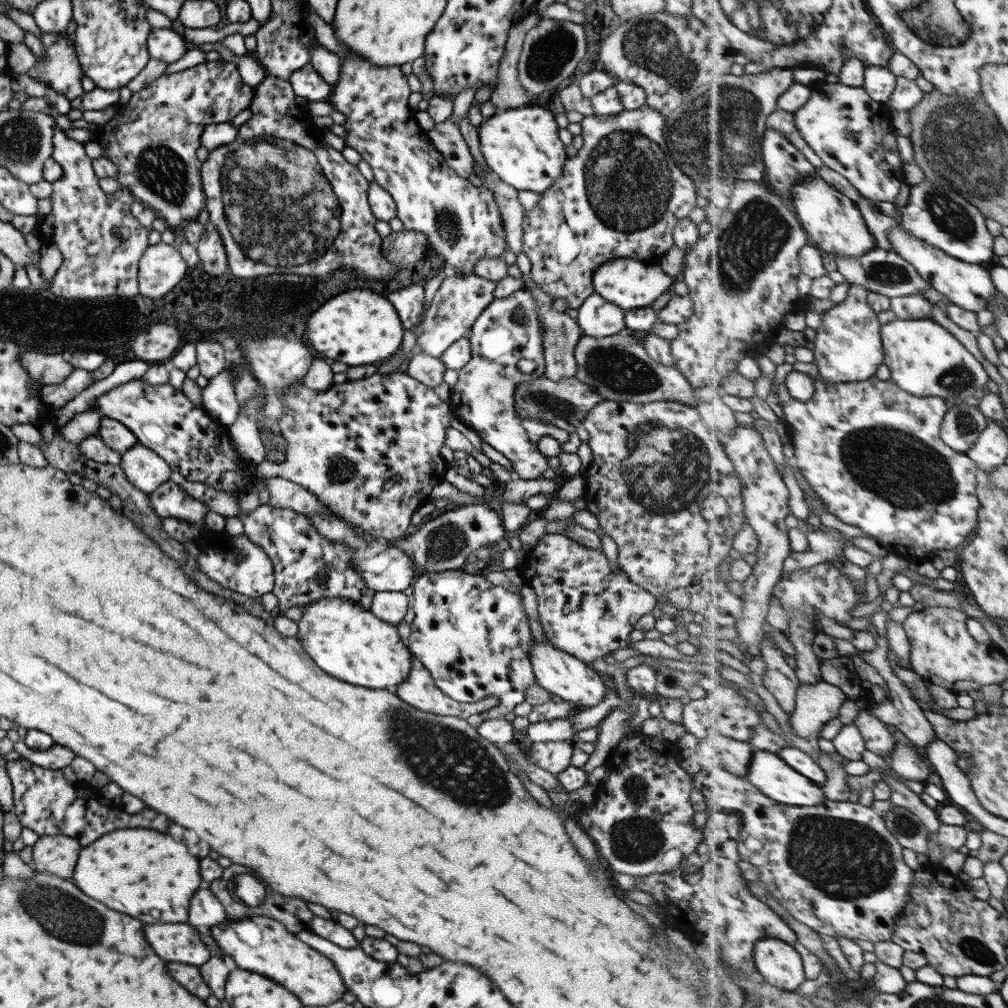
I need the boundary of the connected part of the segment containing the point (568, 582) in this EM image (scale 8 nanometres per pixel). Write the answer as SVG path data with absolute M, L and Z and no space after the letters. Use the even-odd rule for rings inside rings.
M546 533L528 551L523 568L518 570L536 594L536 608L548 643L590 667L594 660L628 647L630 632L640 618L660 605L650 591L634 584L620 567L609 562L602 549L588 548L563 533Z

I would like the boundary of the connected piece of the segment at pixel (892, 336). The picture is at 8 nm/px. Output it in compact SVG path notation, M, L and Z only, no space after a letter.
M897 318L883 326L883 342L885 345L885 364L892 372L892 379L904 390L923 397L966 398L980 397L987 392L990 374L984 364L948 330L934 319L900 319Z

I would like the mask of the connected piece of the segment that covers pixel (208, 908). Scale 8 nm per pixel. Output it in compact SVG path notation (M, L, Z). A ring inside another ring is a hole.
M200 888L190 900L192 926L216 926L226 922L226 912L210 888Z

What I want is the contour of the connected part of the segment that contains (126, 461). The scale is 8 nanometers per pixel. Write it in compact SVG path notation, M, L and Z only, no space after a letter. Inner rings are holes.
M136 444L121 456L120 467L126 479L147 495L170 479L170 465L144 445Z

